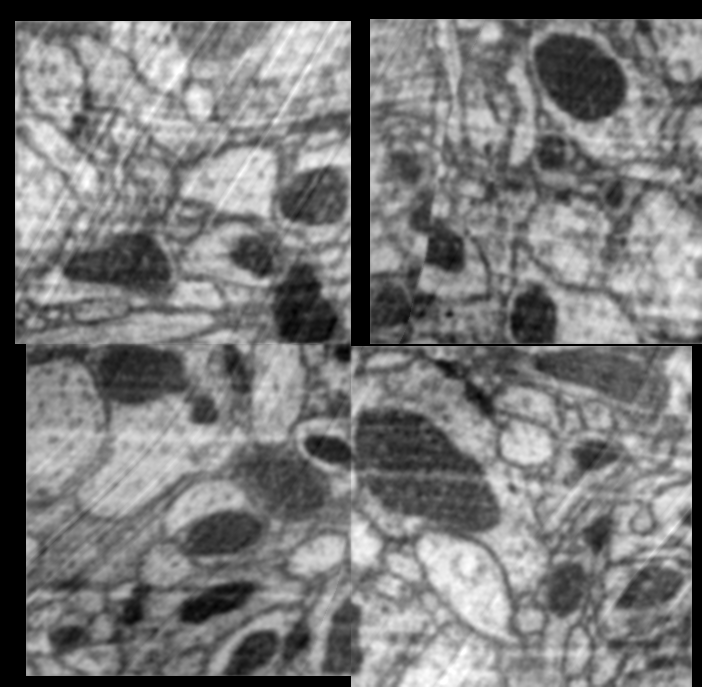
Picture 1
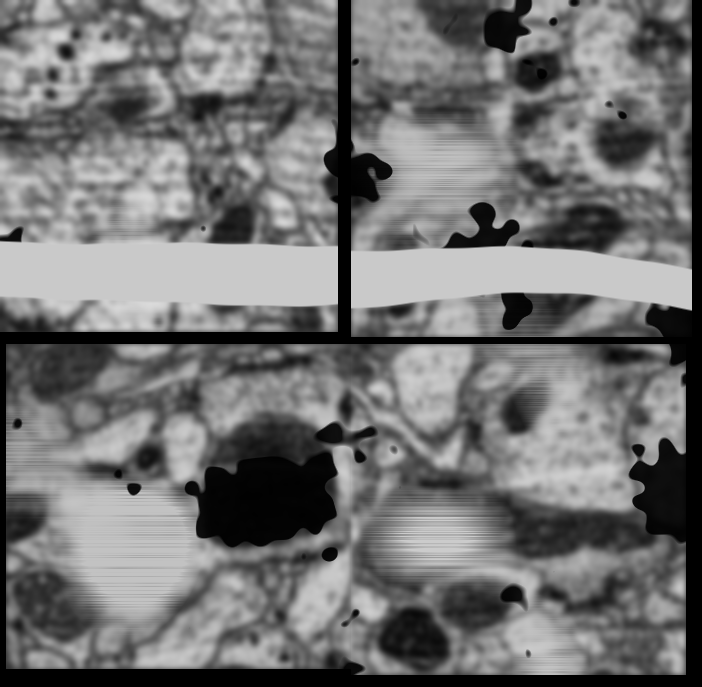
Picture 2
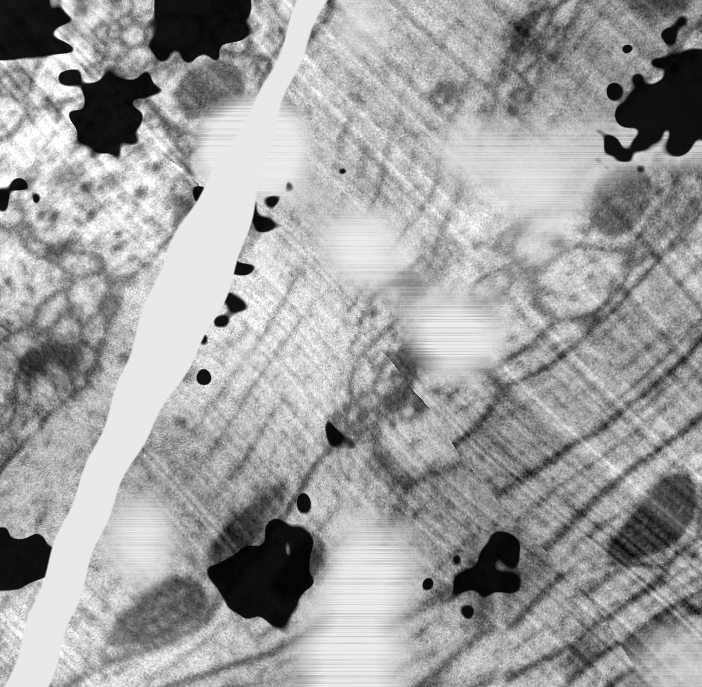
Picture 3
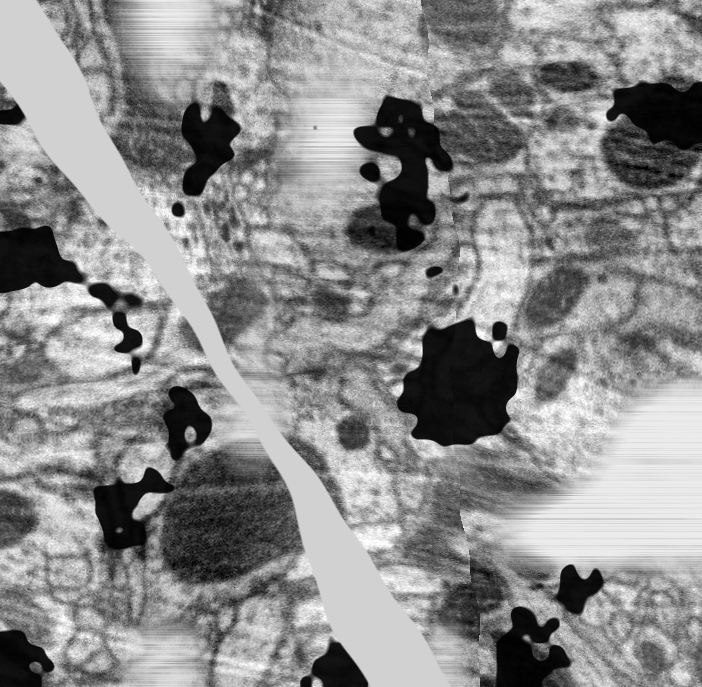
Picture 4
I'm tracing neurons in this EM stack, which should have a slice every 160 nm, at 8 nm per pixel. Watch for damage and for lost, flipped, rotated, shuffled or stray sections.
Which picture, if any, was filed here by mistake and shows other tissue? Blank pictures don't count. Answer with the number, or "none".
3

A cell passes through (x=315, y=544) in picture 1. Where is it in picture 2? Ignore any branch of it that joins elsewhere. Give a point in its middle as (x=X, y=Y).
(x=366, y=604)

